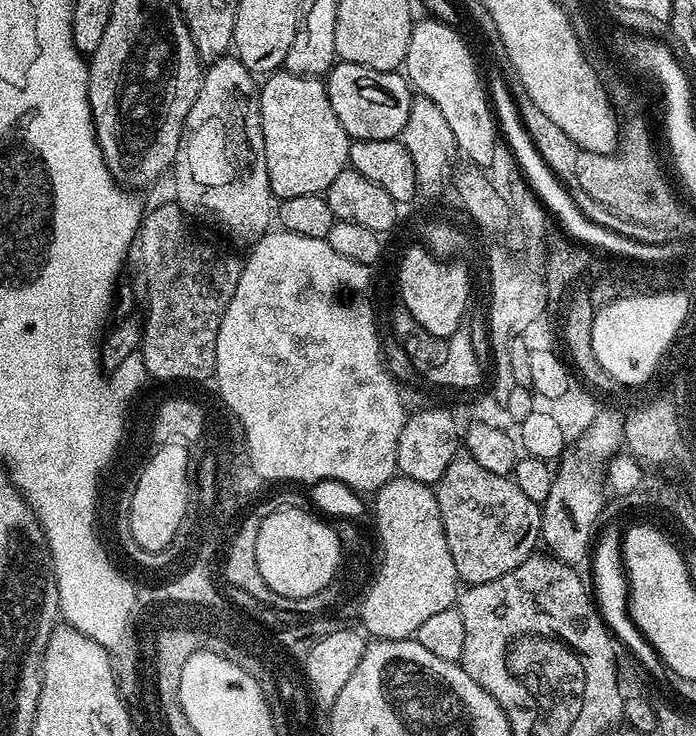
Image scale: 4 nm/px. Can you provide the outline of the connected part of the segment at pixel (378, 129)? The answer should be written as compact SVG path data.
M337 62L328 71L326 87L330 110L352 140L394 140L406 126L414 92L399 71L383 72L354 62Z

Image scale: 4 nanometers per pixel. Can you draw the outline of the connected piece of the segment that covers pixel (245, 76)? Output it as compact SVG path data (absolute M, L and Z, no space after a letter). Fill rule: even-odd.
M225 54L203 69L198 98L194 98L190 114L186 114L171 176L176 187L174 200L180 209L189 217L201 216L206 223L221 228L230 239L241 240L248 246L273 227L274 197L266 174L266 142L262 138L258 80L235 55Z

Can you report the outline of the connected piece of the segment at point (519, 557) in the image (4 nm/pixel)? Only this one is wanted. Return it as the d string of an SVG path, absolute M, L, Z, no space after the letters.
M457 454L450 466L446 466L446 474L442 474L442 478L434 486L434 491L442 526L446 530L446 542L450 546L450 558L454 558L454 570L458 570L465 585L494 582L494 578L502 578L502 574L510 574L510 570L522 566L522 562L526 562L528 557L537 551L542 540L542 508L541 505L530 502L530 498L526 498L526 494L518 490L512 476L490 474L490 470L478 466L473 456Z

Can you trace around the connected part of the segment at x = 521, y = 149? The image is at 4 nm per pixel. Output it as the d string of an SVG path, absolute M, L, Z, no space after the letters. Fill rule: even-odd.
M496 66L490 67L486 72L486 84L490 89L490 103L494 109L495 119L498 121L499 131L502 133L503 139L506 141L512 153L516 156L516 161L520 164L520 170L524 173L524 178L528 182L529 188L532 189L537 201L541 205L544 204L560 219L559 227L571 239L589 245L605 254L611 254L617 258L625 260L637 260L640 264L652 264L662 262L671 257L671 245L667 244L647 244L646 242L631 240L631 238L621 235L619 231L611 232L608 228L603 228L600 224L595 224L578 205L572 201L572 196L567 187L553 173L546 162L538 154L535 149L534 142L531 141L524 128L523 122L520 120L520 112L517 108L515 99L509 81L504 81L505 73Z

